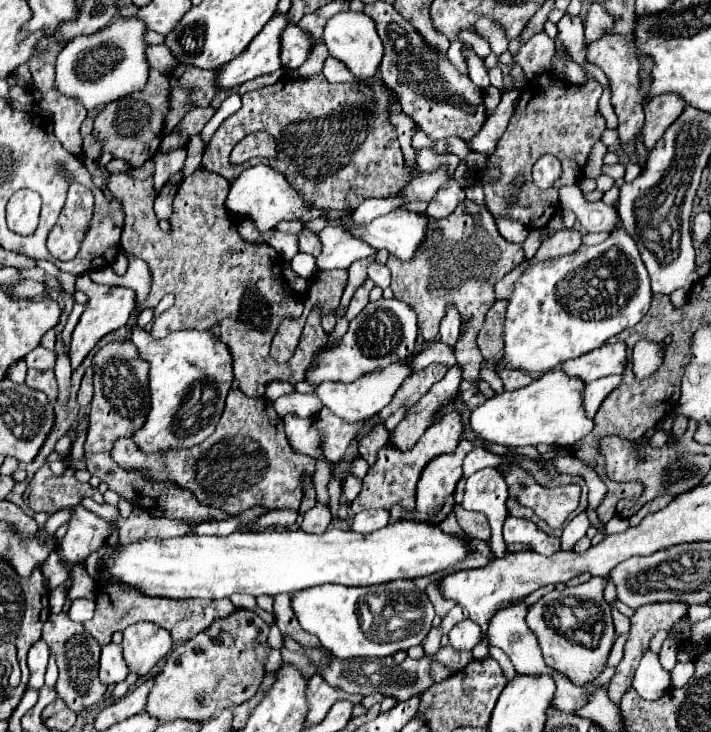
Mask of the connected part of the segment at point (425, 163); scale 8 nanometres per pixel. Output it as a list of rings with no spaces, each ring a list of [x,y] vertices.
[[[416,149],[416,163],[422,171],[436,171],[440,165],[450,167],[450,173],[456,171],[460,159],[452,153],[436,153],[434,149]]]

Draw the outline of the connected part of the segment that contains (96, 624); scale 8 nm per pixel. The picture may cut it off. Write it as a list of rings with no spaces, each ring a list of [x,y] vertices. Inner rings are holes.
[[[108,579],[108,593],[106,593],[106,581],[104,581],[104,591],[100,587],[98,599],[96,599],[96,615],[92,621],[88,621],[84,627],[86,631],[100,643],[108,645],[112,635],[116,631],[124,631],[126,627],[140,623],[140,621],[152,621],[166,631],[172,633],[172,639],[176,643],[184,643],[198,635],[198,631],[204,631],[214,623],[214,619],[224,619],[226,615],[238,611],[230,599],[220,599],[220,601],[208,601],[208,599],[160,599],[160,597],[148,597],[138,591],[128,591],[124,585],[110,581]]]

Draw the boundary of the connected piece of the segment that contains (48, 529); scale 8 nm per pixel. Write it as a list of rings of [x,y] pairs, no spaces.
[[[62,509],[62,511],[56,511],[48,521],[46,521],[46,525],[42,527],[42,531],[46,533],[46,535],[52,535],[52,533],[56,533],[56,529],[60,527],[60,525],[64,525],[64,523],[68,523],[70,521],[70,517],[72,517],[72,509]]]

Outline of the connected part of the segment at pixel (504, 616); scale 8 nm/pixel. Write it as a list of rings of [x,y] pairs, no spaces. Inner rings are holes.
[[[550,584],[534,591],[534,593],[526,597],[526,601],[524,601],[522,605],[502,609],[502,611],[494,613],[494,617],[492,617],[492,621],[490,621],[490,627],[488,627],[490,645],[500,647],[500,649],[510,657],[510,661],[512,661],[512,665],[514,665],[514,669],[516,669],[518,675],[552,675],[552,673],[560,673],[544,663],[542,651],[540,651],[540,647],[538,647],[538,639],[534,639],[534,633],[528,629],[528,625],[526,625],[526,621],[524,621],[524,619],[526,619],[526,607],[529,606],[530,602],[540,599],[554,588],[555,586]]]

